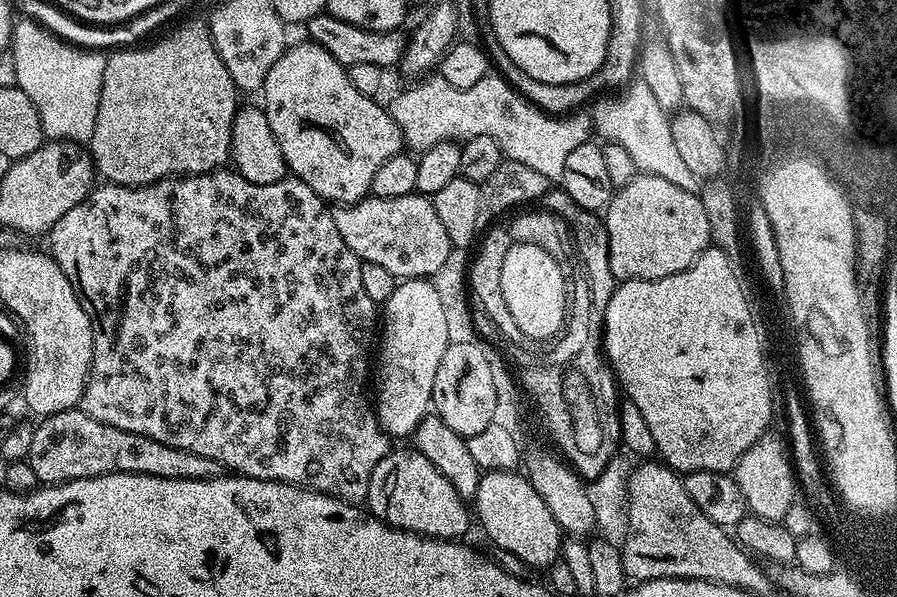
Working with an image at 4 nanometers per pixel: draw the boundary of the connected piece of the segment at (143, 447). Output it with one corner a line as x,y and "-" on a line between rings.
79,407
45,416
33,427
26,461
37,474
39,483
44,486
105,476
111,472
133,472
175,480
211,480
226,472
224,465
217,460
194,454
190,450
178,450
174,446
154,442
154,438
146,438
130,430
118,430
118,426
106,426
106,422
90,418
90,414
81,412

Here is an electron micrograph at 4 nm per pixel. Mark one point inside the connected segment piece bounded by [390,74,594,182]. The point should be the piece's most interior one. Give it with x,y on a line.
432,111

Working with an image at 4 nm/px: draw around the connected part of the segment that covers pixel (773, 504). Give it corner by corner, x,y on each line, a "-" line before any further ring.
766,434
736,463
734,475
738,482
738,490
742,490
742,498
746,498
751,515
763,520
783,522
786,510
797,503
798,485
796,471
793,468
789,441
782,435

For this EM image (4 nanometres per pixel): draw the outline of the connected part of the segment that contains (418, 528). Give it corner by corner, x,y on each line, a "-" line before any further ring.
412,446
400,448
397,452
396,449
389,450
380,459
378,466
374,466
374,474
370,474
367,511
391,528
400,528
403,532
417,532
419,536
431,536
433,540
459,541
468,532
468,516
470,520
469,505
467,508
464,504
467,503
460,497
458,490
454,490
454,486
450,486
450,482
446,482
446,478
438,474
434,462
430,462
430,458
426,458

